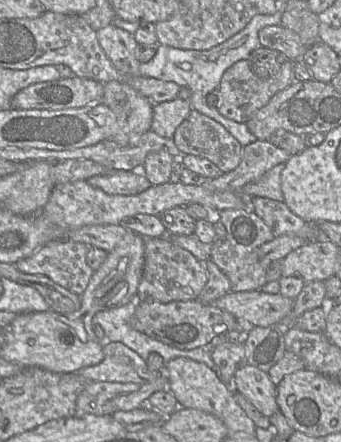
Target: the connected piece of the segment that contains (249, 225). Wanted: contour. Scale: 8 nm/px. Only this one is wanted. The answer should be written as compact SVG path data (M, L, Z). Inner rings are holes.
M225 209L214 213L226 230L224 240L216 240L208 245L208 256L231 283L232 292L260 290L267 283L266 268L269 262L258 259L258 248L276 236L271 228L249 209Z

